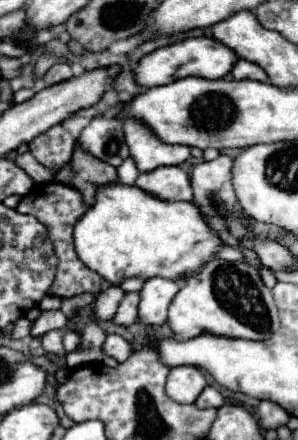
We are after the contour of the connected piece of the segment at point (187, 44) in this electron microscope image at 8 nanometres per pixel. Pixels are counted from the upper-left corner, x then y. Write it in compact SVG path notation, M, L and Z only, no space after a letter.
M196 37L196 39L184 39L178 41L174 45L156 49L148 55L144 55L138 65L134 67L134 79L140 87L156 87L156 85L168 85L172 81L178 79L178 69L186 63L190 63L190 75L194 77L204 77L204 79L222 79L226 73L230 73L234 61L236 61L236 53L228 47L224 47L220 41L216 39L208 39L208 37Z

